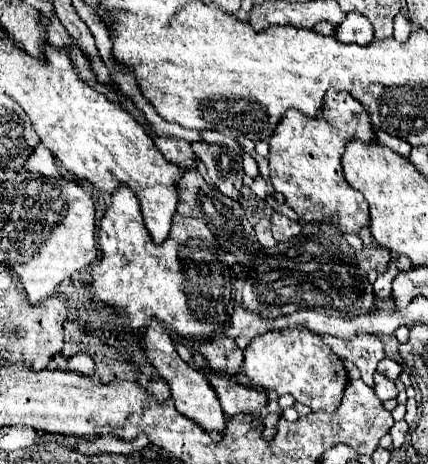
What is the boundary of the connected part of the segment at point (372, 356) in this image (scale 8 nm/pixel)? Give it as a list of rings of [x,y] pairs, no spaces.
[[[362,333],[346,343],[338,337],[324,337],[324,341],[330,345],[330,349],[336,353],[336,357],[354,363],[362,371],[362,381],[372,387],[372,375],[376,371],[376,365],[380,359],[384,359],[384,345],[378,337]]]

